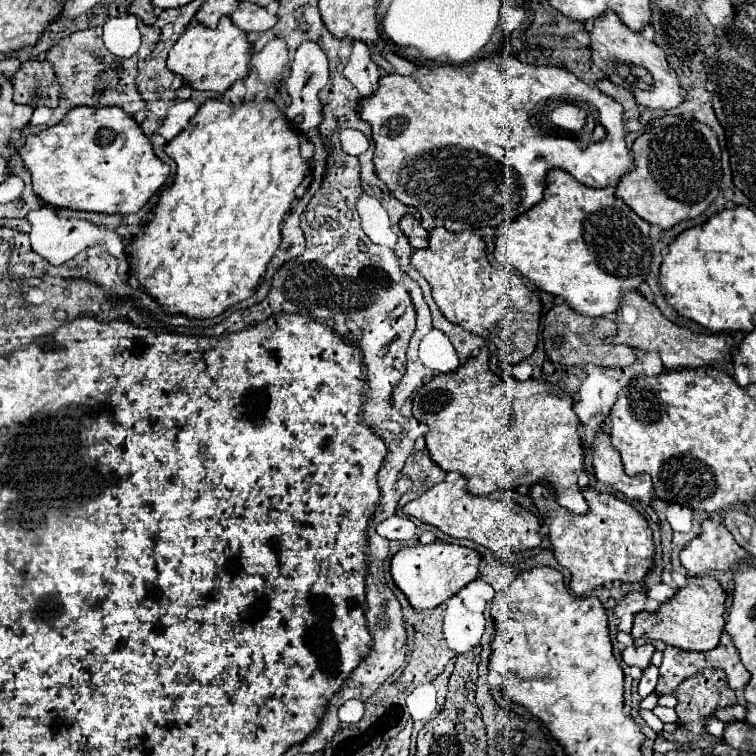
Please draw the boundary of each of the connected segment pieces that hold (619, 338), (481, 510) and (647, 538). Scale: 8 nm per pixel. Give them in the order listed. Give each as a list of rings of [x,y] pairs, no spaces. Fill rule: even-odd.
[[[638,290],[624,294],[624,300],[620,304],[620,310],[616,310],[616,316],[618,316],[616,318],[618,332],[612,338],[606,338],[606,344],[628,344],[630,348],[640,348],[644,352],[654,350],[660,354],[660,358],[668,370],[698,368],[698,366],[710,366],[714,362],[728,362],[728,356],[734,348],[730,344],[728,336],[696,334],[696,332],[690,332],[688,328],[682,328],[682,326],[670,322]]]
[[[464,478],[450,480],[450,482],[446,480],[446,482],[432,486],[420,498],[408,502],[402,508],[402,512],[410,518],[416,518],[424,524],[430,524],[430,526],[442,530],[444,534],[448,534],[452,538],[472,540],[480,546],[486,546],[494,556],[498,556],[502,560],[510,554],[532,550],[532,548],[540,546],[540,542],[542,542],[542,538],[538,534],[540,522],[532,512],[516,506],[516,514],[514,514],[512,506],[504,500],[490,500],[490,498],[482,498],[482,496],[472,496],[466,490]]]
[[[542,484],[530,486],[528,492],[542,522],[548,526],[548,540],[552,542],[558,564],[572,574],[570,590],[582,596],[610,582],[642,582],[652,568],[654,556],[652,530],[646,518],[640,516],[634,506],[616,498],[614,494],[596,492],[594,488],[584,488],[582,492],[590,508],[582,516],[562,508],[552,490]]]

